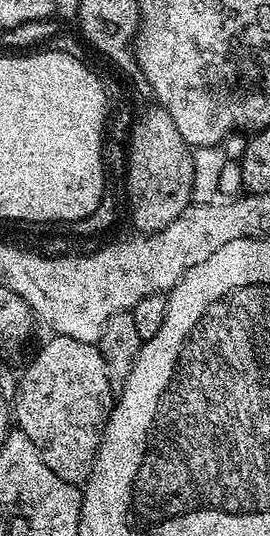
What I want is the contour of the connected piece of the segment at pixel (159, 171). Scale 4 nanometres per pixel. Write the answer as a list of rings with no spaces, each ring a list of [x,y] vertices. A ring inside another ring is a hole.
[[[152,106],[143,117],[141,115],[134,121],[129,131],[129,143],[126,145],[126,157],[127,157],[127,170],[125,189],[127,188],[127,198],[125,194],[125,200],[131,203],[131,224],[135,227],[134,231],[139,234],[146,234],[149,232],[159,232],[165,226],[169,226],[169,222],[173,222],[173,218],[177,218],[186,208],[191,207],[192,192],[194,190],[194,151],[190,144],[185,142],[185,138],[181,138],[180,132],[177,130],[177,126],[173,122],[173,118],[169,118],[169,114],[165,109]]]

